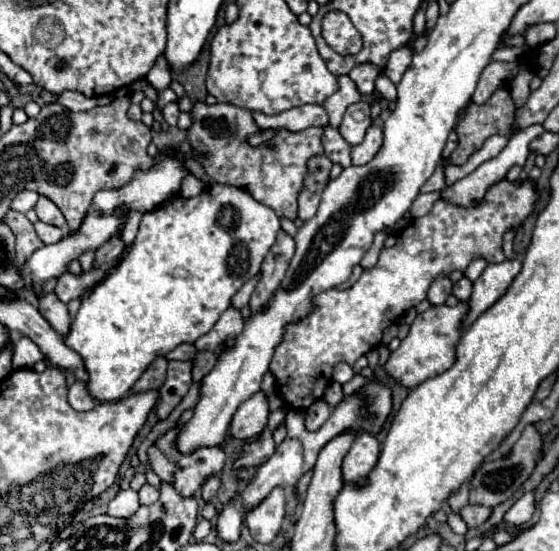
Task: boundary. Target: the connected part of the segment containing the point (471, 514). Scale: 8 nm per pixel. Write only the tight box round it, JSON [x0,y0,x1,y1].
[461,505,491,529]

